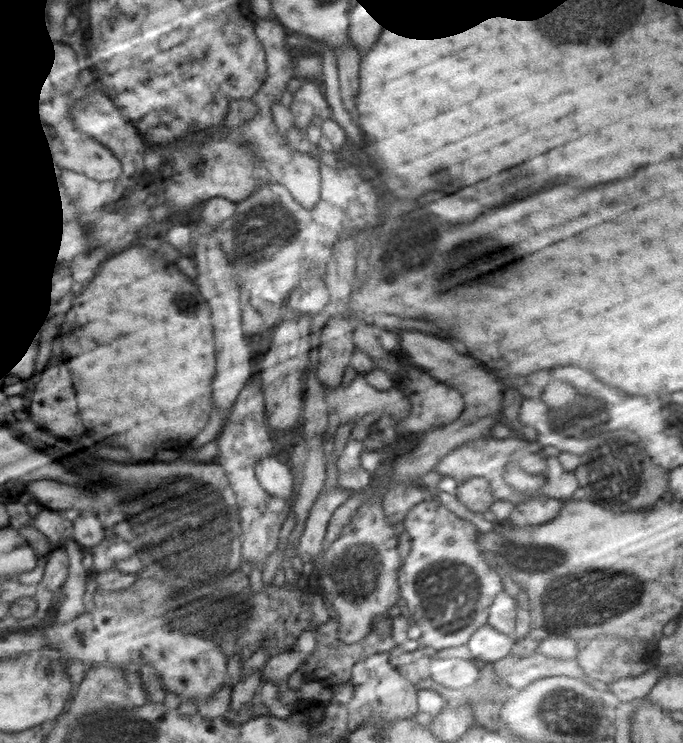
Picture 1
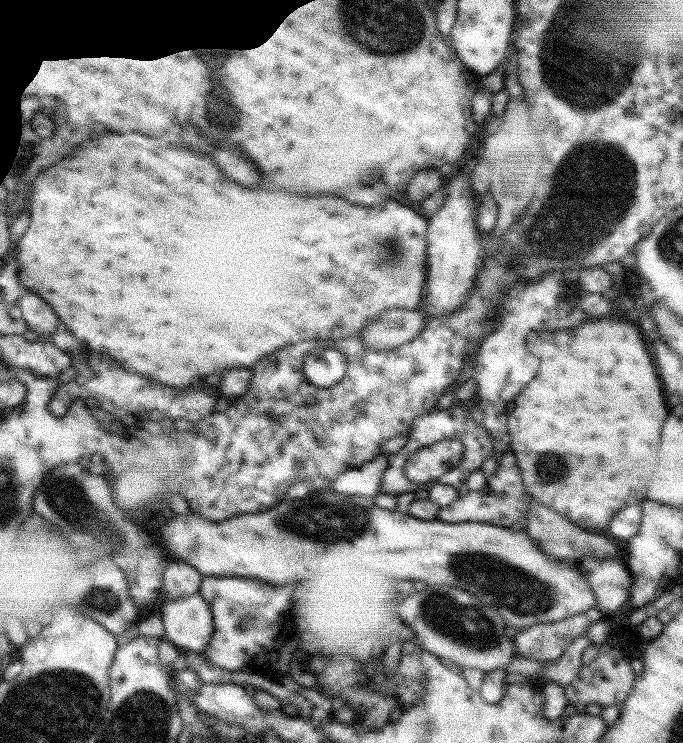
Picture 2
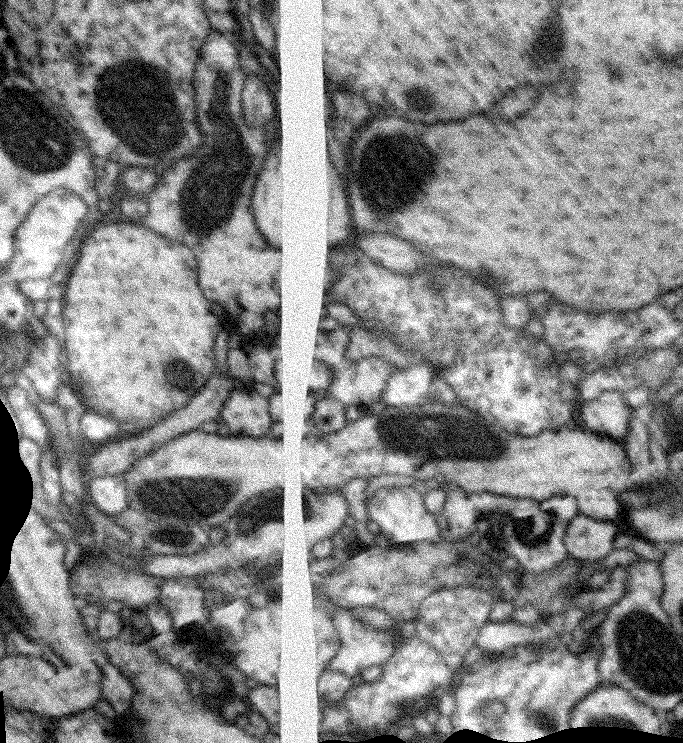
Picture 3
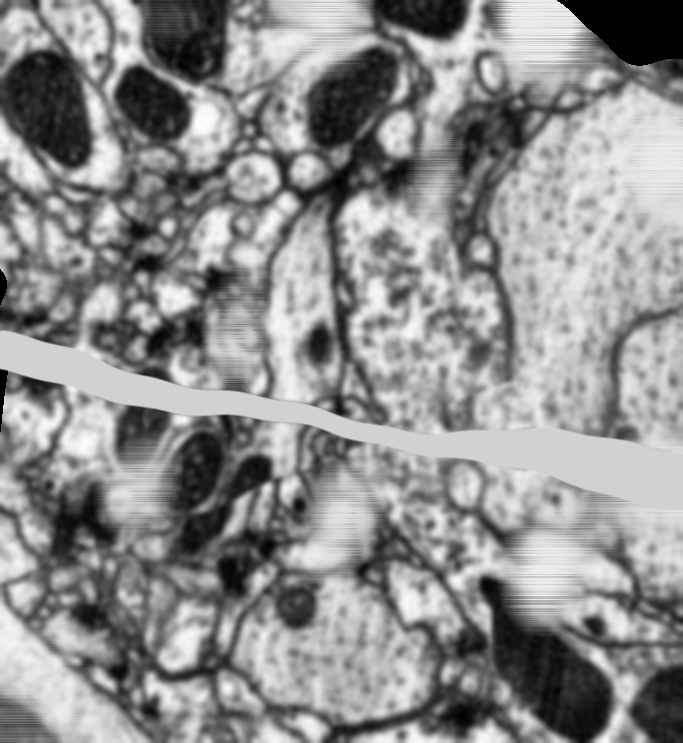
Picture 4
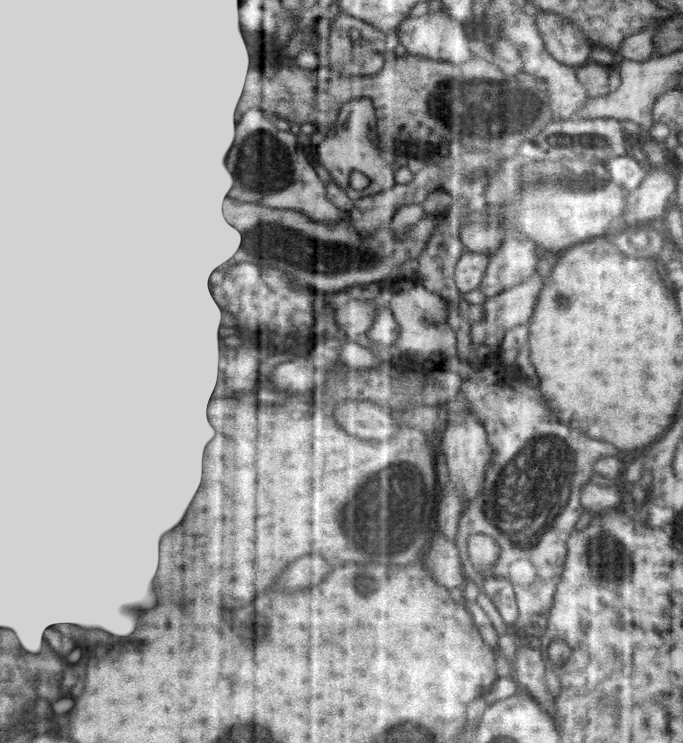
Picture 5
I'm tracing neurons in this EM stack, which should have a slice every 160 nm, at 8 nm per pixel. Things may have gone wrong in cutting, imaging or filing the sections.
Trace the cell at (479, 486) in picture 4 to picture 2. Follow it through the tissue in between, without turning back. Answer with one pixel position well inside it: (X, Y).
(393, 329)

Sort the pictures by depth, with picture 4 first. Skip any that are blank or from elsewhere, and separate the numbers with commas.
4, 2, 3, 5, 1

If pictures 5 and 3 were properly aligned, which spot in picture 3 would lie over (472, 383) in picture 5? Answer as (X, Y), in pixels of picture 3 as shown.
(273, 300)

